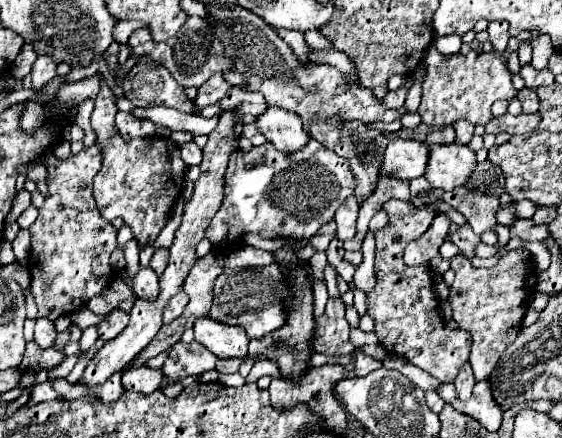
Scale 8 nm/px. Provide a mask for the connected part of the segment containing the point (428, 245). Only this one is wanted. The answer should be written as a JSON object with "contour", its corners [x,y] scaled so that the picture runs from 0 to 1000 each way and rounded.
{"contour":[[[792,489],[774,493],[774,502],[763,516],[763,525],[749,543],[735,548],[721,566],[724,607],[746,607],[746,603],[763,598],[770,584],[778,584],[781,580],[781,562],[788,557],[788,548],[792,548],[792,539],[799,530],[799,511],[802,511],[799,493],[792,493]]]}

